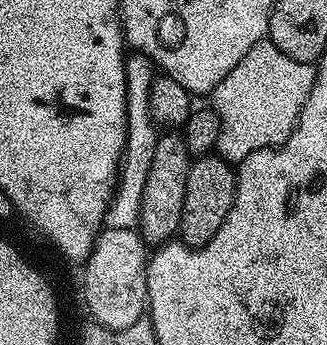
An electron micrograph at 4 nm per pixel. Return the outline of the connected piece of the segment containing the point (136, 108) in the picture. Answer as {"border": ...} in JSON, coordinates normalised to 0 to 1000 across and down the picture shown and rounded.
{"border":[[[404,151],[382,177],[382,284],[388,287],[388,371],[382,371],[382,432],[361,493],[361,528],[349,545],[349,568],[324,617],[327,658],[410,661],[425,643],[428,588],[434,588],[437,545],[486,374],[459,330],[459,258],[474,226],[474,194],[456,165],[425,151]]]}

